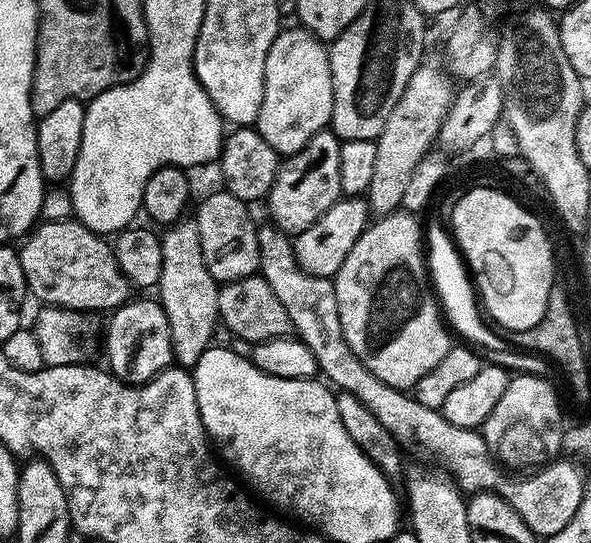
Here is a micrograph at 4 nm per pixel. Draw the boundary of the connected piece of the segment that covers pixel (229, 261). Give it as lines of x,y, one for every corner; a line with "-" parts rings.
217,189
213,195
208,195
200,203
200,208
194,212
198,225
198,237
202,241
202,257
206,261
206,269
215,277
217,284
233,283
248,275
257,274
260,270
260,250
258,249
258,223
252,220
249,204
243,203
229,191

